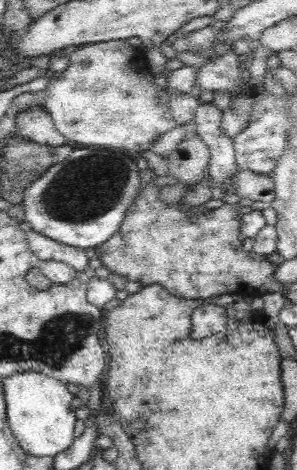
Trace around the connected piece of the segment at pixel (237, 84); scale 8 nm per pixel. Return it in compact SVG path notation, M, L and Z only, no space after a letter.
M232 47L225 54L207 60L197 70L197 86L201 90L213 90L233 97L242 87L241 63Z

